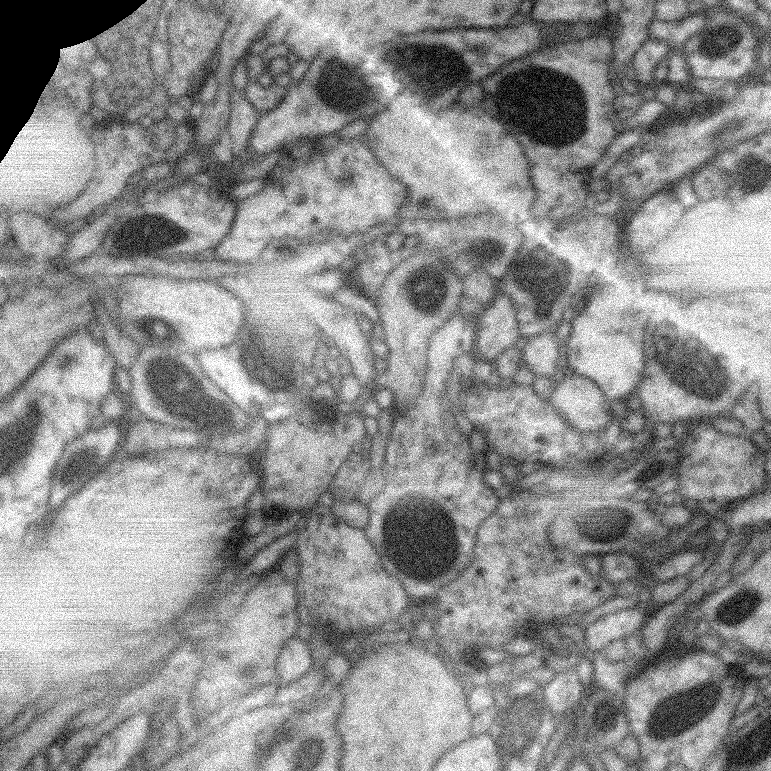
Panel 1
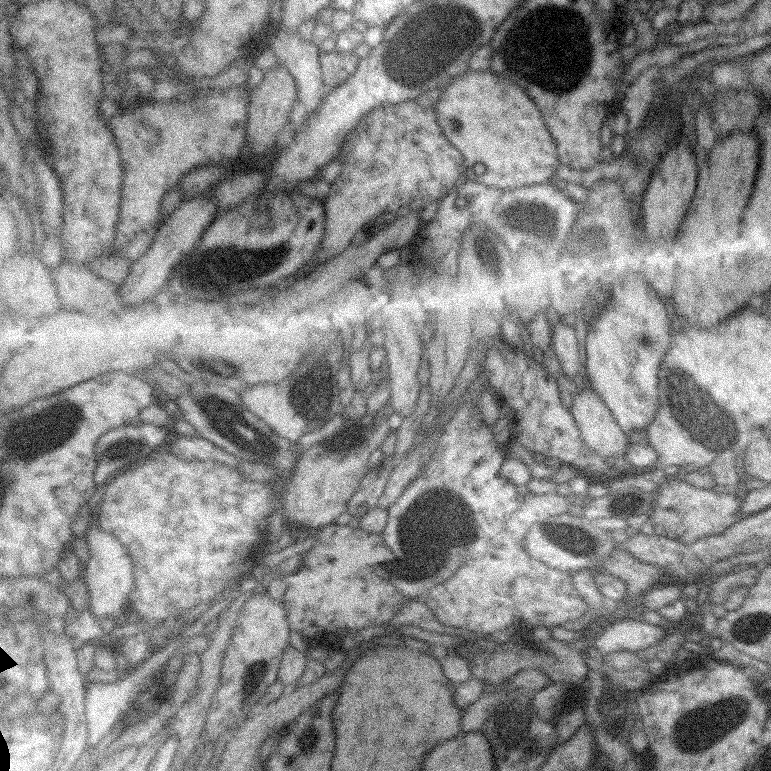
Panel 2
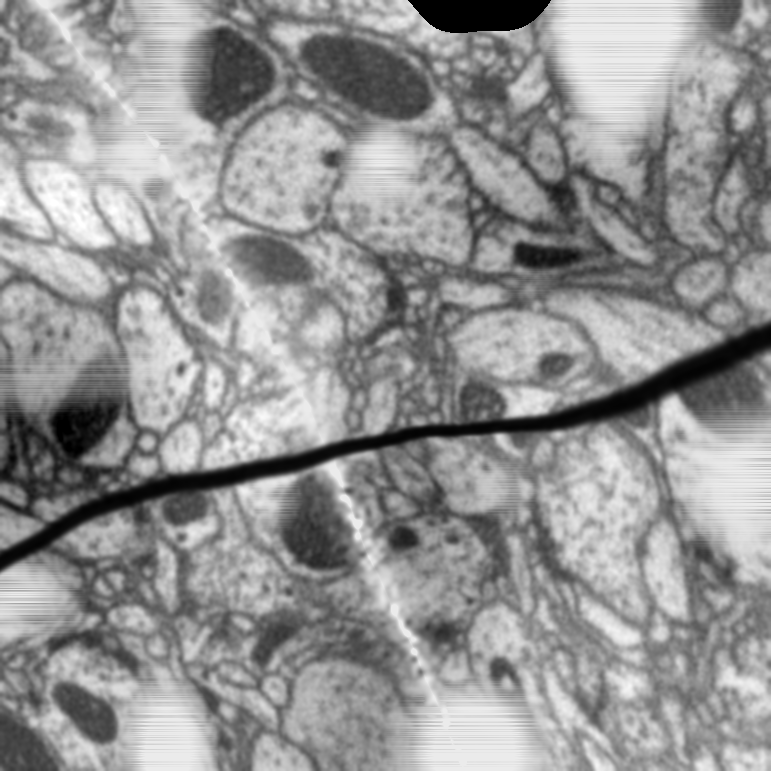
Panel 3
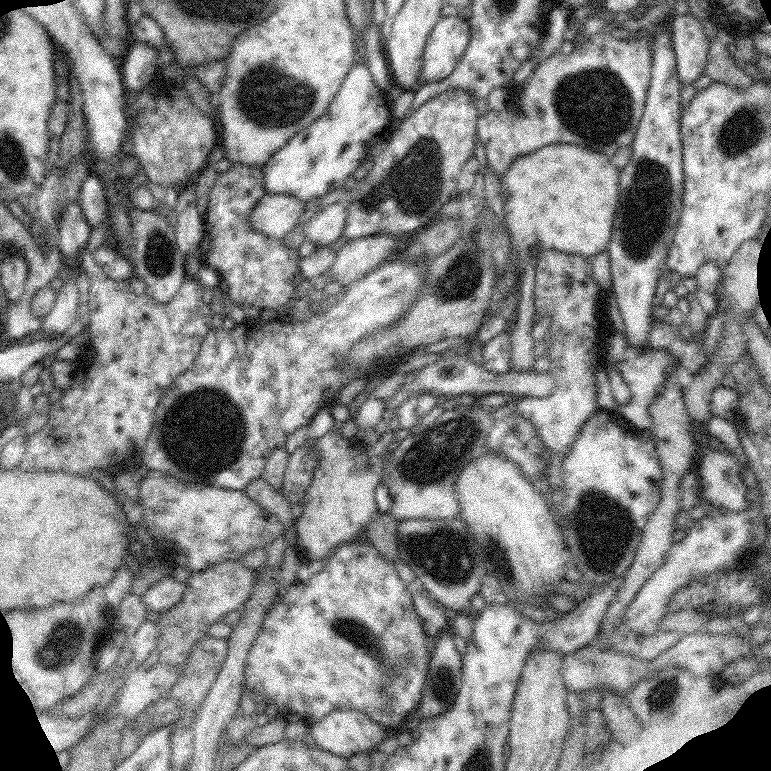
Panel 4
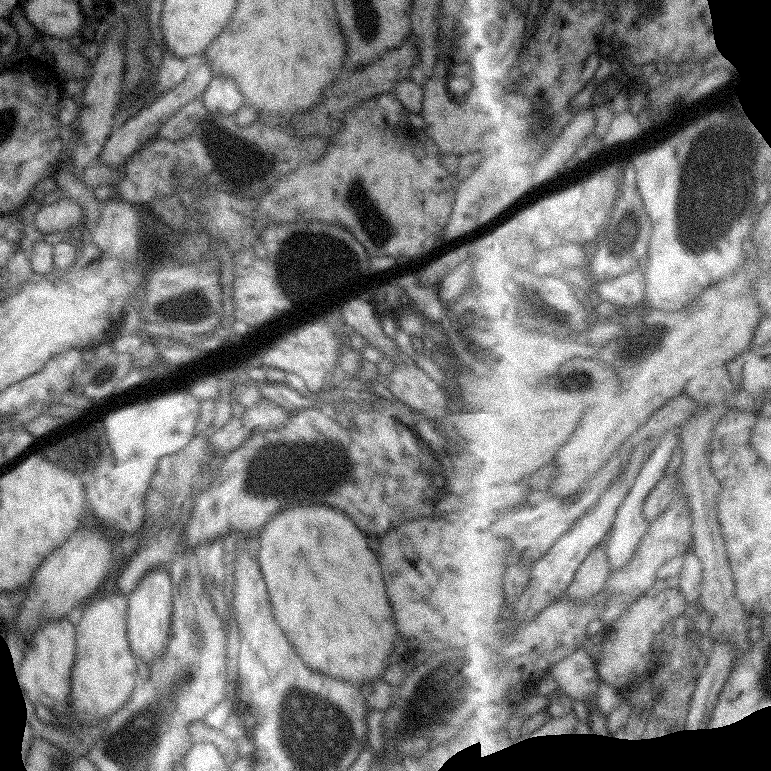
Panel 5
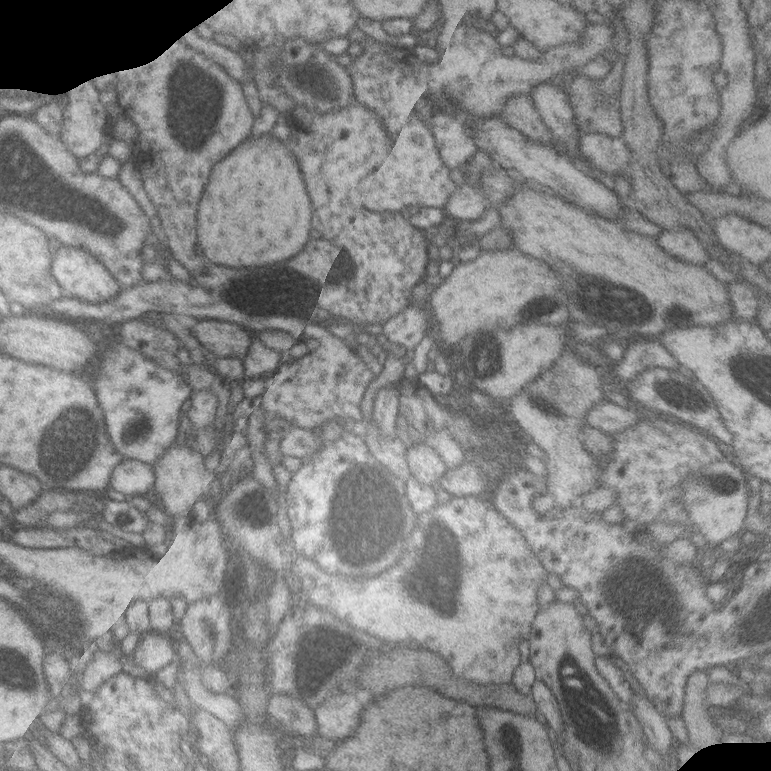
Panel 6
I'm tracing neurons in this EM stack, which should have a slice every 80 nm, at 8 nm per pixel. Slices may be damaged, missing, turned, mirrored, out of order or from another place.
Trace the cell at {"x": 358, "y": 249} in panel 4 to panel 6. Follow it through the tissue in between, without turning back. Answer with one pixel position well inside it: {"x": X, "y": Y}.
{"x": 227, "y": 339}

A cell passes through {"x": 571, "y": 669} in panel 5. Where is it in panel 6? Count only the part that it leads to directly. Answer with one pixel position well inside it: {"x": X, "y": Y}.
{"x": 460, "y": 5}

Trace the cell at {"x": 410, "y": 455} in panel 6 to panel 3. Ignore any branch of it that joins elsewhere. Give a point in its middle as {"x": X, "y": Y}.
{"x": 413, "y": 480}

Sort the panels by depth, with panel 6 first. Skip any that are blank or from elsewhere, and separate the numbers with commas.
6, 5, 3, 2, 1, 4

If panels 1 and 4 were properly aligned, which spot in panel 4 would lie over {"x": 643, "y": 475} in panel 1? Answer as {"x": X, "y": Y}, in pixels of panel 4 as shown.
{"x": 188, "y": 209}

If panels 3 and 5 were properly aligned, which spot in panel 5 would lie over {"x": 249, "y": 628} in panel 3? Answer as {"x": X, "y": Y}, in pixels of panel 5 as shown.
{"x": 208, "y": 167}

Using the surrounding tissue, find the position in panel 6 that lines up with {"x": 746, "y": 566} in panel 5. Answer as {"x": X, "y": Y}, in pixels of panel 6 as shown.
{"x": 668, "y": 36}

